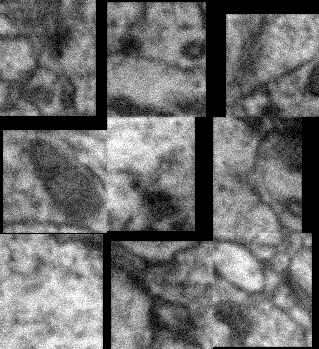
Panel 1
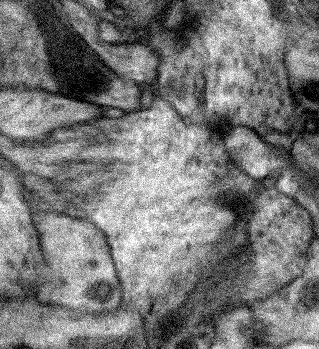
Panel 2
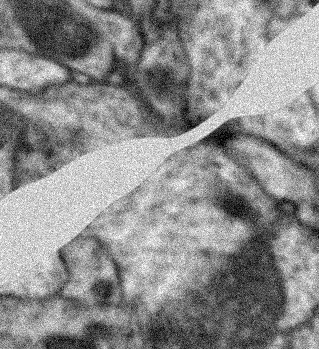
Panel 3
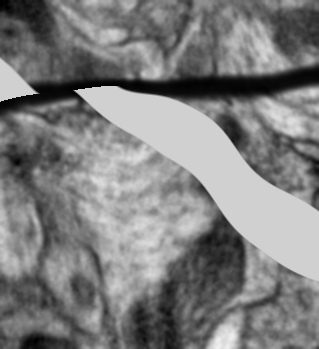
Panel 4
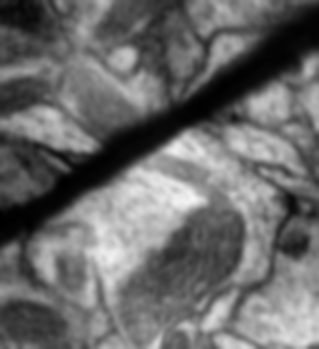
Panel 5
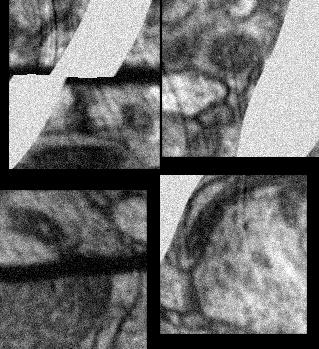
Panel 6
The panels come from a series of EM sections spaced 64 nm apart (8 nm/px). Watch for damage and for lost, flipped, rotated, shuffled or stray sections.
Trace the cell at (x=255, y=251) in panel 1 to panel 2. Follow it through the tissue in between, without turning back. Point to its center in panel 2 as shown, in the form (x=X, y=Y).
(x=277, y=141)

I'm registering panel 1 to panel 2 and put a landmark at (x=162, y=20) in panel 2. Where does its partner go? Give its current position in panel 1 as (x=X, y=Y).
(x=44, y=24)

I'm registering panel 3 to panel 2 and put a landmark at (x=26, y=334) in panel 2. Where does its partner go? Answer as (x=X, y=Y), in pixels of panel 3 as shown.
(x=52, y=323)

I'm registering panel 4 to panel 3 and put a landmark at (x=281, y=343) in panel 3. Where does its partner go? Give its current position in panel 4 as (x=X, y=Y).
(x=232, y=319)

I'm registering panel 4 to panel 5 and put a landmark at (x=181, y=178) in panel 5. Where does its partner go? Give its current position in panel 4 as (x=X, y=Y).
(x=193, y=190)

